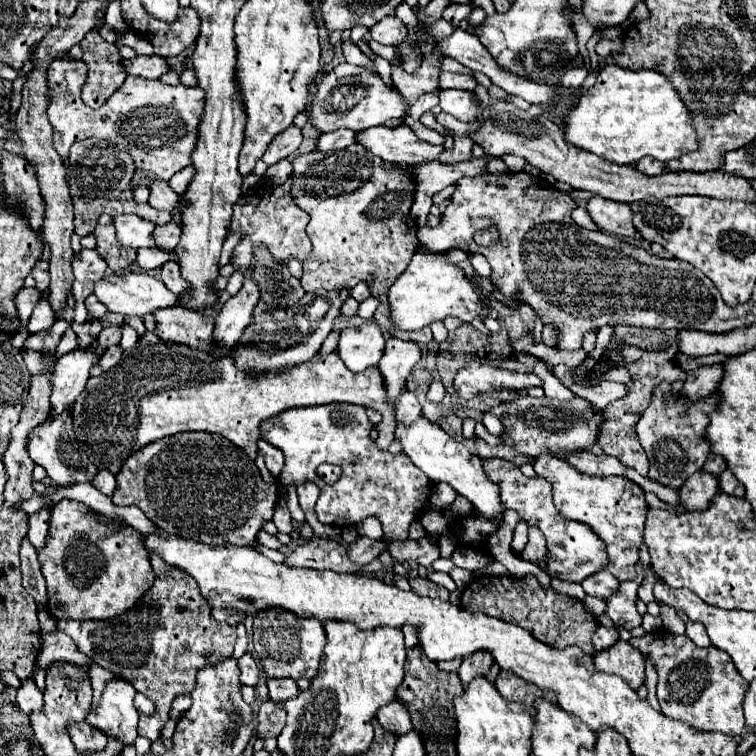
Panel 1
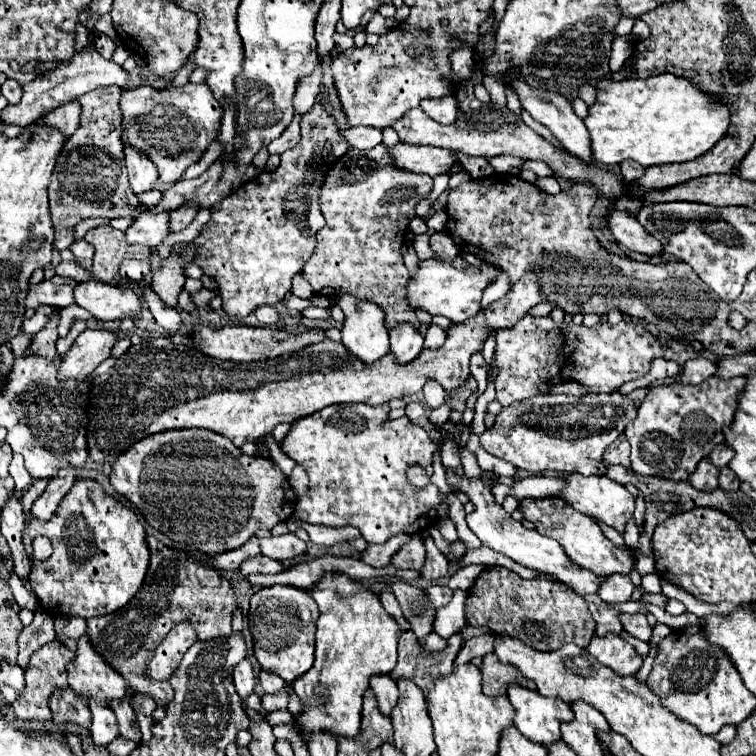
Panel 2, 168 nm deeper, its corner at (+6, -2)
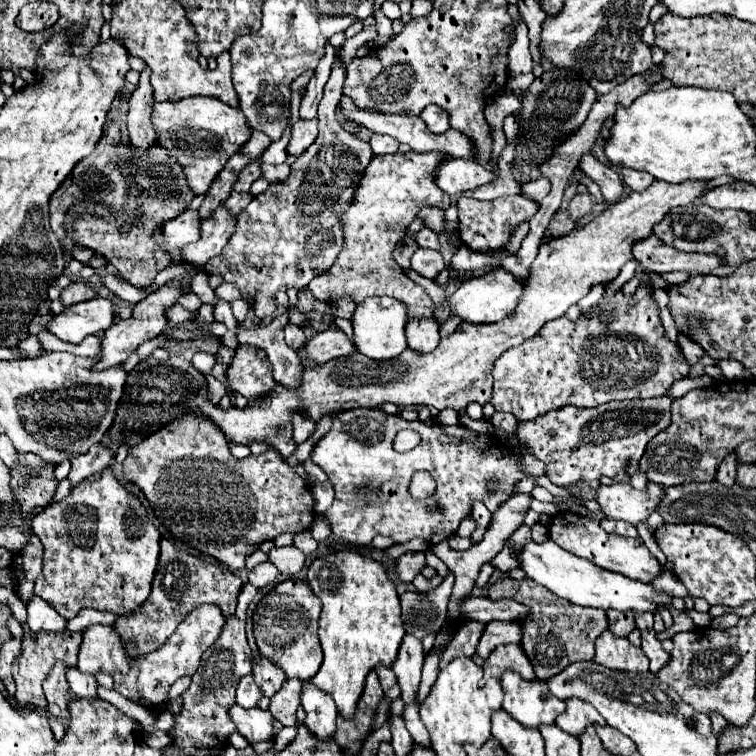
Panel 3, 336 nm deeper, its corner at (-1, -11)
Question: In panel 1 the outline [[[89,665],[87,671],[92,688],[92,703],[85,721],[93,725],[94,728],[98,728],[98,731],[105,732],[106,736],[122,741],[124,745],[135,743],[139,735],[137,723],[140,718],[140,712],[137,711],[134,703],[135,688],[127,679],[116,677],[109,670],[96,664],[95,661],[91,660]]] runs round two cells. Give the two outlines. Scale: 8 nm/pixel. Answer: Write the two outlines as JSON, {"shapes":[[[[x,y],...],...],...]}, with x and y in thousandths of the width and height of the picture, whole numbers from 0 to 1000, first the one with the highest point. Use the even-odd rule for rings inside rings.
{"shapes":[[[[119,874],[119,881],[115,884],[119,896],[119,903],[122,910],[120,923],[120,937],[126,937],[128,931],[131,931],[131,926],[134,926],[134,919],[136,913],[139,913],[139,905],[147,898],[152,897],[153,894],[144,889],[144,886],[139,886],[139,884],[127,878],[126,874]]],[[[152,896],[138,911],[131,931],[118,939],[112,954],[164,985],[179,983],[185,950],[177,930],[179,910],[168,898]]]]}

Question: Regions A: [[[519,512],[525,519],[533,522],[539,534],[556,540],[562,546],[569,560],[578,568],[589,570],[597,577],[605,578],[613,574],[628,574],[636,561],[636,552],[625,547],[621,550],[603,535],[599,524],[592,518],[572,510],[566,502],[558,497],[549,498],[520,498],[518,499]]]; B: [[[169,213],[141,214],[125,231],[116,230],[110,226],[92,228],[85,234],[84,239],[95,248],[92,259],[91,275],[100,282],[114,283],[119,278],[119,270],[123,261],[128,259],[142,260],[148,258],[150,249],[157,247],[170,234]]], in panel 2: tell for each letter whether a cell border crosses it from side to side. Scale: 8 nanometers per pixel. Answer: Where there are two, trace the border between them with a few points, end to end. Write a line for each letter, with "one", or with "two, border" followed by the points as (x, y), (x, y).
A: one
B: two, border (124, 231), (123, 237), (127, 242), (145, 245), (149, 249)

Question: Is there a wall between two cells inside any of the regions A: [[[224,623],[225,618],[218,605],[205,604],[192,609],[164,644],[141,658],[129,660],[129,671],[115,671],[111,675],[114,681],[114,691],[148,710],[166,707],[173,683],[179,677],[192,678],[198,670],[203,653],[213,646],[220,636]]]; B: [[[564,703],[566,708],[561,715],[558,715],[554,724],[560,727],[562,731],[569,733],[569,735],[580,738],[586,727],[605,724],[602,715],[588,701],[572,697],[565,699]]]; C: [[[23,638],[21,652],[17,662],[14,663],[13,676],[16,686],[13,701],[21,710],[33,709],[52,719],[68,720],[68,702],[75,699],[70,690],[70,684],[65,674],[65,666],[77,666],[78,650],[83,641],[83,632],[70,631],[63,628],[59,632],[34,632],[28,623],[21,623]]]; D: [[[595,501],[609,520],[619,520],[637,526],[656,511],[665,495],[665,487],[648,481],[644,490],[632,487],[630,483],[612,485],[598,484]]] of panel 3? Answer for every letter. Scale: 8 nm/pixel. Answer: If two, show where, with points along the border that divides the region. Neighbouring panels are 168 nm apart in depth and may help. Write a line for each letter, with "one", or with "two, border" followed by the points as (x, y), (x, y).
A: one
B: one
C: two, border (65, 665), (59, 659), (42, 680), (42, 692), (46, 701), (44, 707), (48, 715)
D: one

